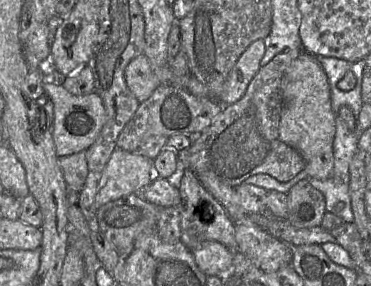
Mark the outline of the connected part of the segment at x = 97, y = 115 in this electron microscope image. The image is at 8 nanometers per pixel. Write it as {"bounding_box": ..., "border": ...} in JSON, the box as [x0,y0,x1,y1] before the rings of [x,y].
{"bounding_box":[42,82,106,157],"border":[[[43,82],[42,86],[53,103],[53,121],[49,125],[45,120],[44,128],[51,128],[57,156],[64,157],[86,151],[95,142],[106,121],[106,109],[100,95],[96,91],[87,95],[73,95],[61,82]]]}

